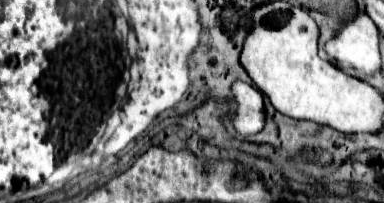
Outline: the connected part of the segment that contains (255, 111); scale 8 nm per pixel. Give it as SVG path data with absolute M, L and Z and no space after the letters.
M236 80L232 84L232 100L236 102L236 110L230 118L230 124L236 130L236 136L248 138L262 132L266 126L262 94L250 84Z

